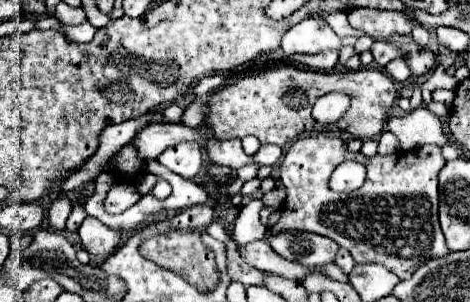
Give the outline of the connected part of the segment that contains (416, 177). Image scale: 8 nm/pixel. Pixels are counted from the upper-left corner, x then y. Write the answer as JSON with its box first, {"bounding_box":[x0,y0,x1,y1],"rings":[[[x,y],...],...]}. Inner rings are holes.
{"bounding_box":[266,134,448,280],"rings":[[[314,134],[308,138],[298,138],[290,144],[282,164],[280,164],[280,180],[286,188],[286,202],[284,202],[284,212],[278,224],[274,224],[268,232],[266,238],[274,232],[280,230],[306,230],[306,232],[318,232],[320,236],[332,238],[336,244],[346,248],[356,264],[382,264],[388,270],[392,270],[400,280],[408,280],[416,268],[432,258],[440,258],[448,254],[444,234],[438,224],[438,170],[442,170],[444,164],[440,156],[438,146],[428,146],[434,148],[436,154],[432,158],[432,164],[418,164],[418,150],[410,154],[390,154],[390,156],[372,156],[366,158],[364,154],[352,154],[346,148],[346,142],[338,136],[328,136],[328,134]],[[342,160],[356,160],[366,166],[366,182],[362,188],[350,192],[350,194],[338,194],[328,188],[328,178],[334,172],[336,166],[342,164]]]}

